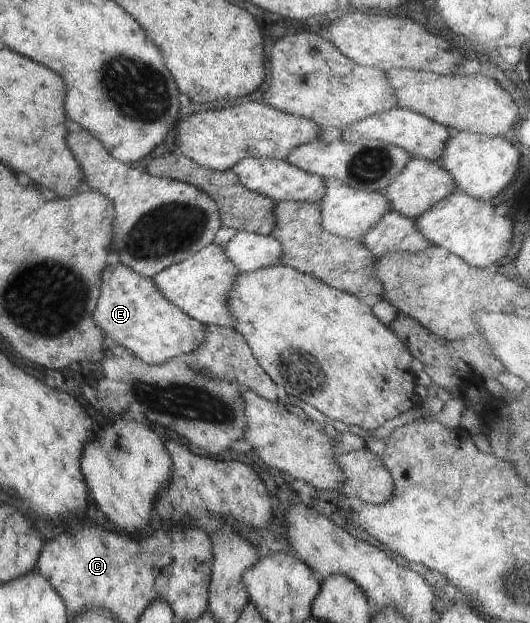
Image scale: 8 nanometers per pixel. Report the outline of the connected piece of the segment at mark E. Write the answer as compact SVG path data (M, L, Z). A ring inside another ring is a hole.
M120 262L107 264L101 272L101 294L93 322L103 330L107 340L131 350L145 364L158 365L181 359L205 344L205 324L165 300L152 277L141 276Z

